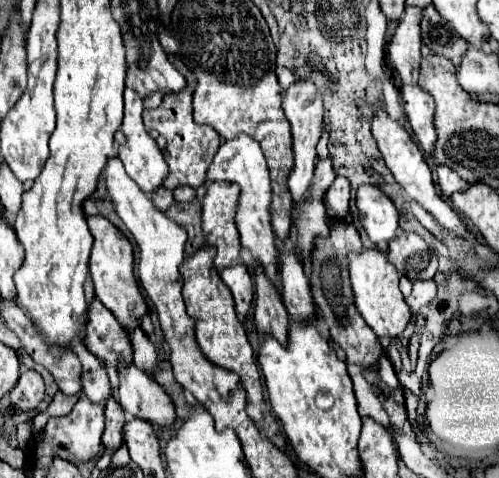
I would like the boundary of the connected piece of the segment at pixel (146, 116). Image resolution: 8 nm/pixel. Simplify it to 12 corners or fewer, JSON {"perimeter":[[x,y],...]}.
{"perimeter":[[175,57],[187,87],[145,111],[167,139],[167,189],[199,189],[221,137],[193,121],[195,75]]}

